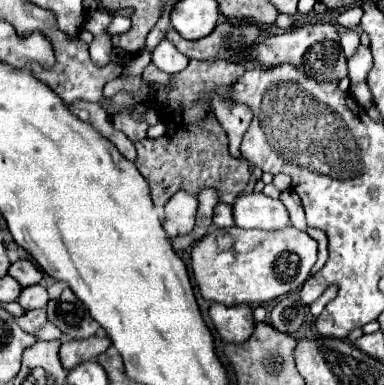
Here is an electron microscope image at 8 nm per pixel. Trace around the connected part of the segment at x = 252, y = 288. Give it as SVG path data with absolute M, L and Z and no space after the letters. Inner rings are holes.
M232 226L222 234L208 234L192 248L192 272L204 300L224 306L266 304L282 294L302 288L316 262L318 244L306 232L286 226L282 230L242 230Z

